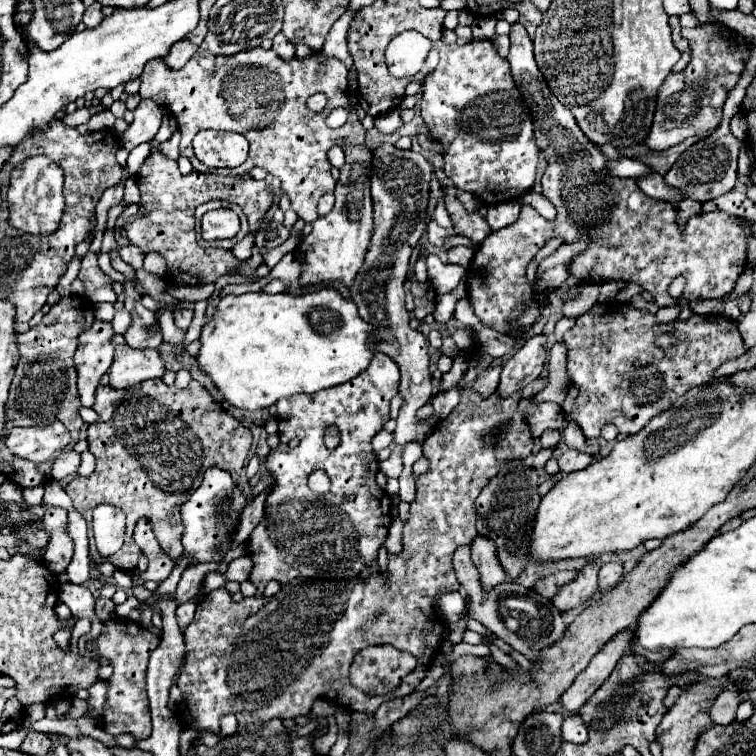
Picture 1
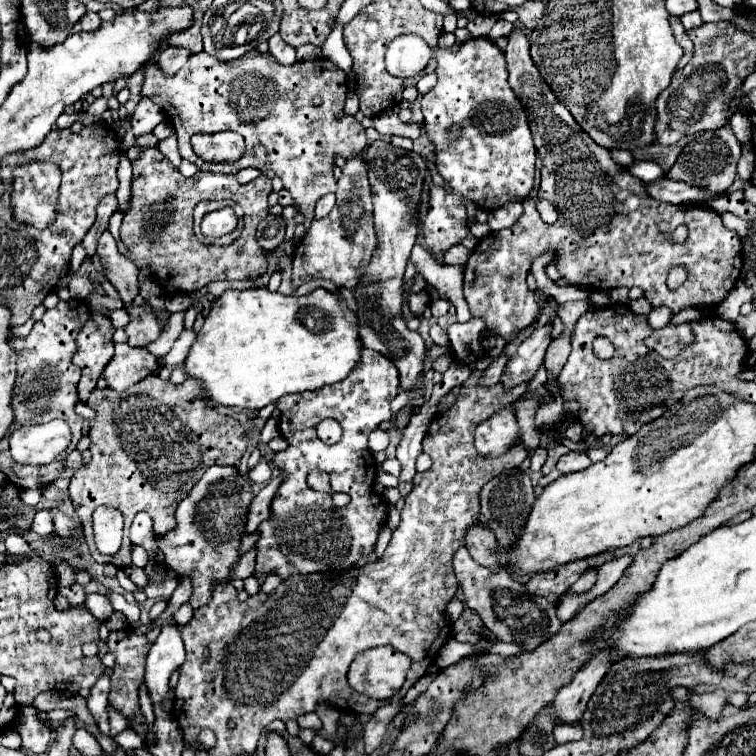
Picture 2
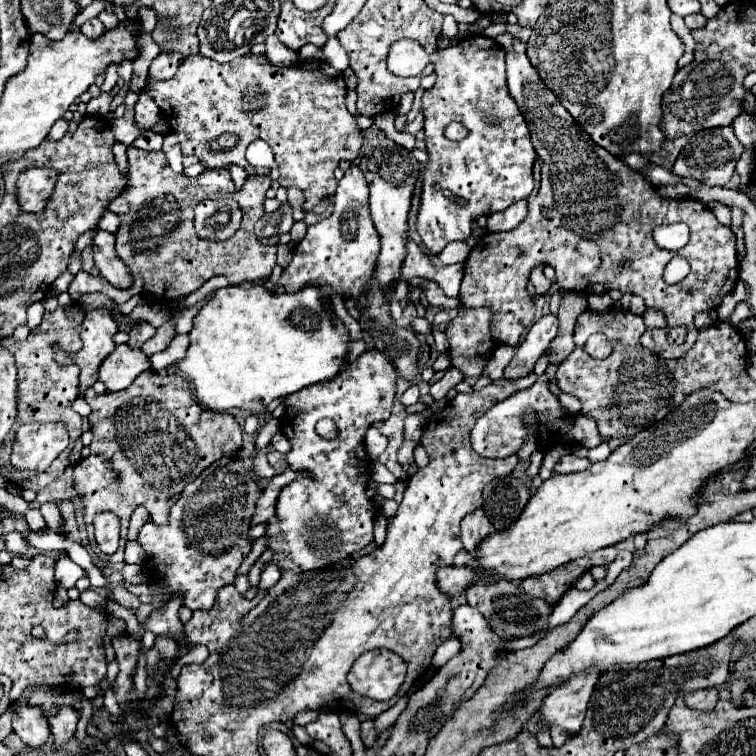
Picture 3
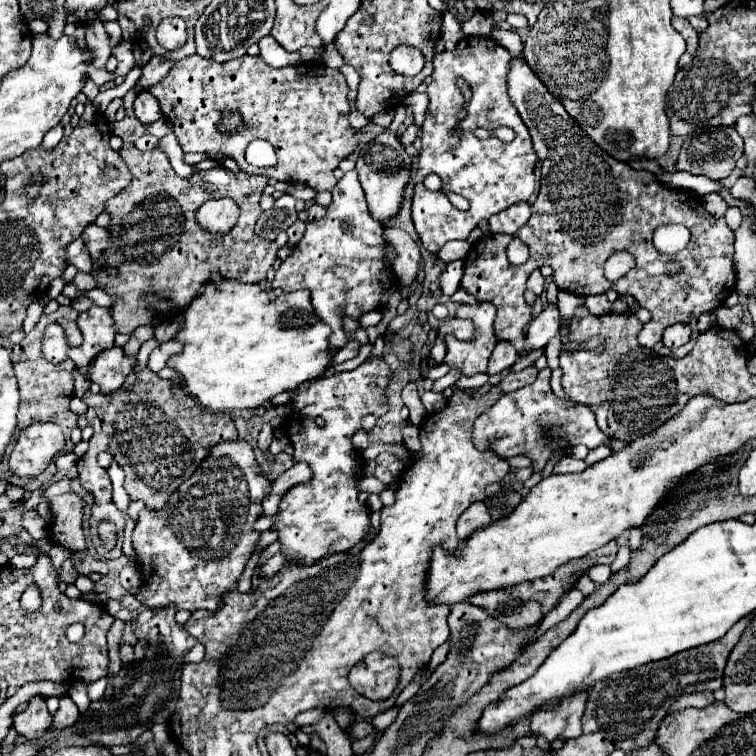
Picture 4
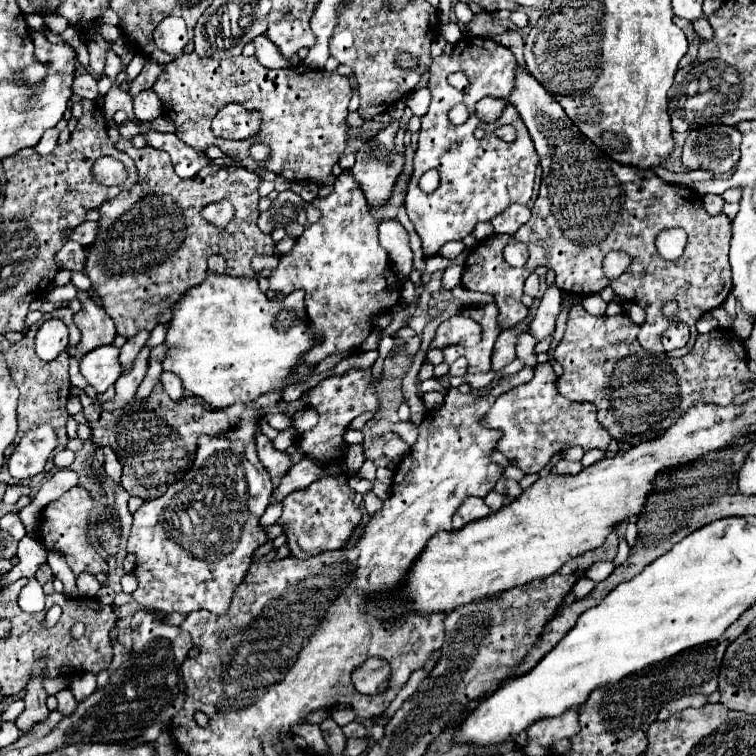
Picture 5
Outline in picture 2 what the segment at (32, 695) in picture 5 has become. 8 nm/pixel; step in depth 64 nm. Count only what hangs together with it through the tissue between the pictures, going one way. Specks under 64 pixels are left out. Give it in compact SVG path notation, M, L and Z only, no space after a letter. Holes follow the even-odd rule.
M20 708L16 730L22 736L22 748L34 754L48 752L48 746L52 742L52 732L48 726L38 718L36 708Z

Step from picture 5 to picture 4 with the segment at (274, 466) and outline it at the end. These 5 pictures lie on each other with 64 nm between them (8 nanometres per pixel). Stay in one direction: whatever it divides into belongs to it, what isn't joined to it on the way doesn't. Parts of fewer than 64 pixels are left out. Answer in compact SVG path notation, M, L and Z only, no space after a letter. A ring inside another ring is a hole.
M268 420L268 422L264 422L264 426L262 426L262 430L260 430L260 434L258 434L258 448L262 450L262 452L268 452L268 446L270 446L270 442L272 442L272 438L274 438L274 424Z

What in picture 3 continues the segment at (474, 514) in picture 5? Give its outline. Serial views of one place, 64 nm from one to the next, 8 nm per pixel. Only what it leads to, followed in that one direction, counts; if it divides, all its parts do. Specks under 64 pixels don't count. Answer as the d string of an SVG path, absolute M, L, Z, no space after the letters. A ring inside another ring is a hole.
M476 510L476 514L468 514L462 520L462 544L464 548L476 556L476 550L480 546L480 542L484 538L488 538L494 532L494 526L490 526L486 514L482 514L482 510Z

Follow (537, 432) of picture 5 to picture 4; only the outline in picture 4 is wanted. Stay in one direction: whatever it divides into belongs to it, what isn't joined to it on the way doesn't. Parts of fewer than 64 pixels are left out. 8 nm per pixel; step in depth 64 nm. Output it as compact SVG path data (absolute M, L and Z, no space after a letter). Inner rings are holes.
M550 368L542 370L534 384L502 396L490 410L486 410L474 422L472 440L478 450L484 452L490 448L500 458L510 458L516 454L530 456L534 472L540 472L548 462L552 454L552 440L560 446L584 444L586 448L610 444L610 438L606 438L606 434L598 430L596 418L588 406L574 404L570 400L560 400L558 396L554 396L550 388Z

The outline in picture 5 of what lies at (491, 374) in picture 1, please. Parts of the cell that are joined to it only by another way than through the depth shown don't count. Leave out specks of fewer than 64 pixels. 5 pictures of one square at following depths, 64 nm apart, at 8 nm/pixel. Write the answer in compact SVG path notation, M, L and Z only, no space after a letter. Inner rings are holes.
M502 332L496 340L496 346L494 346L494 352L492 352L492 372L498 372L502 370L506 364L510 364L514 358L516 358L516 334L518 332Z

